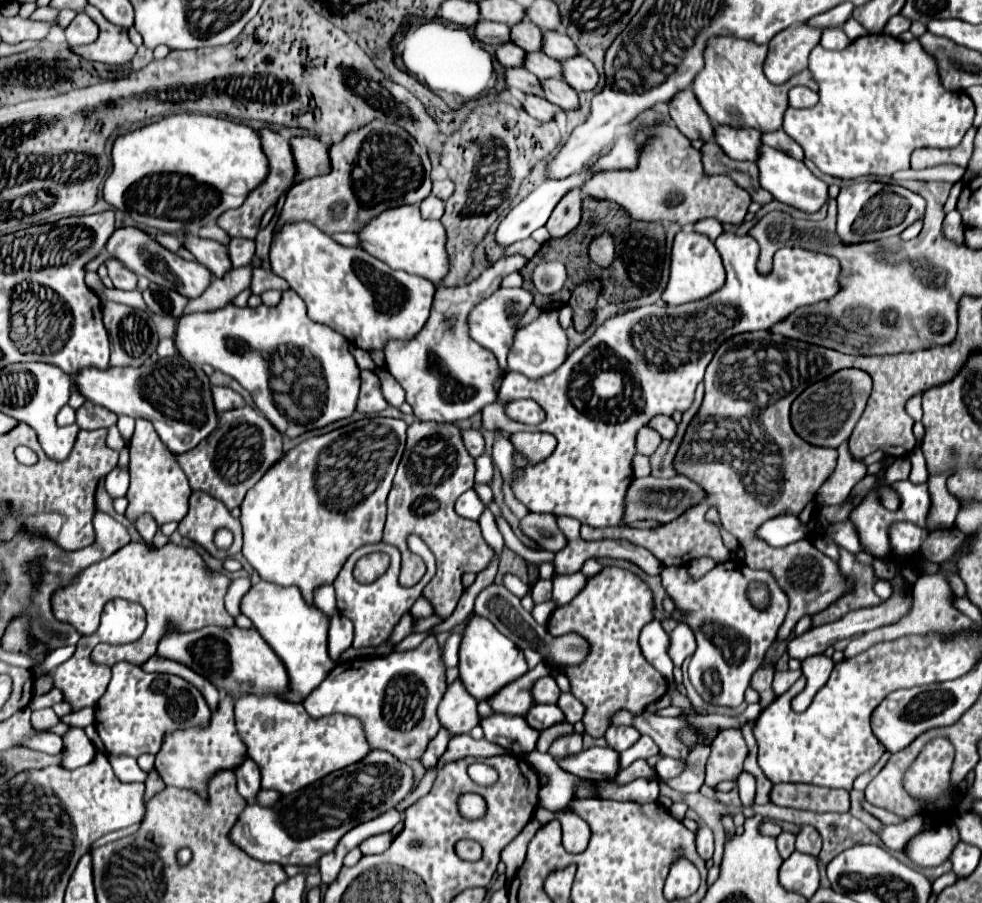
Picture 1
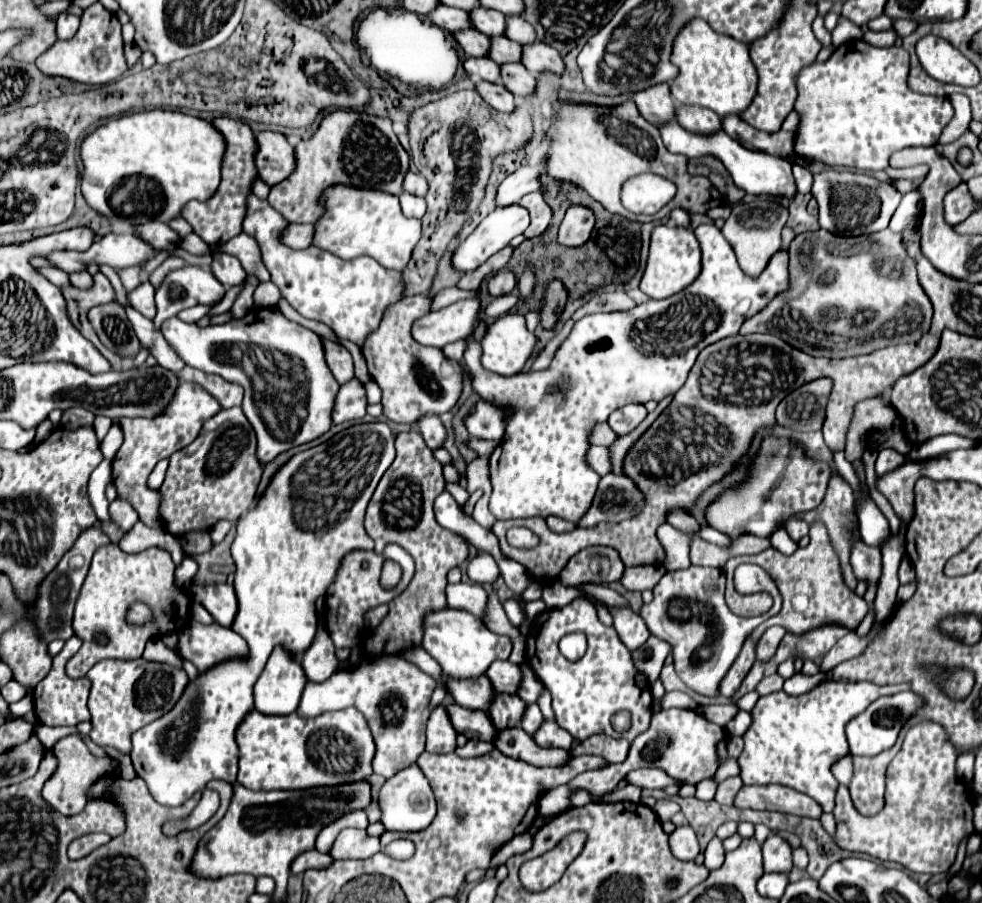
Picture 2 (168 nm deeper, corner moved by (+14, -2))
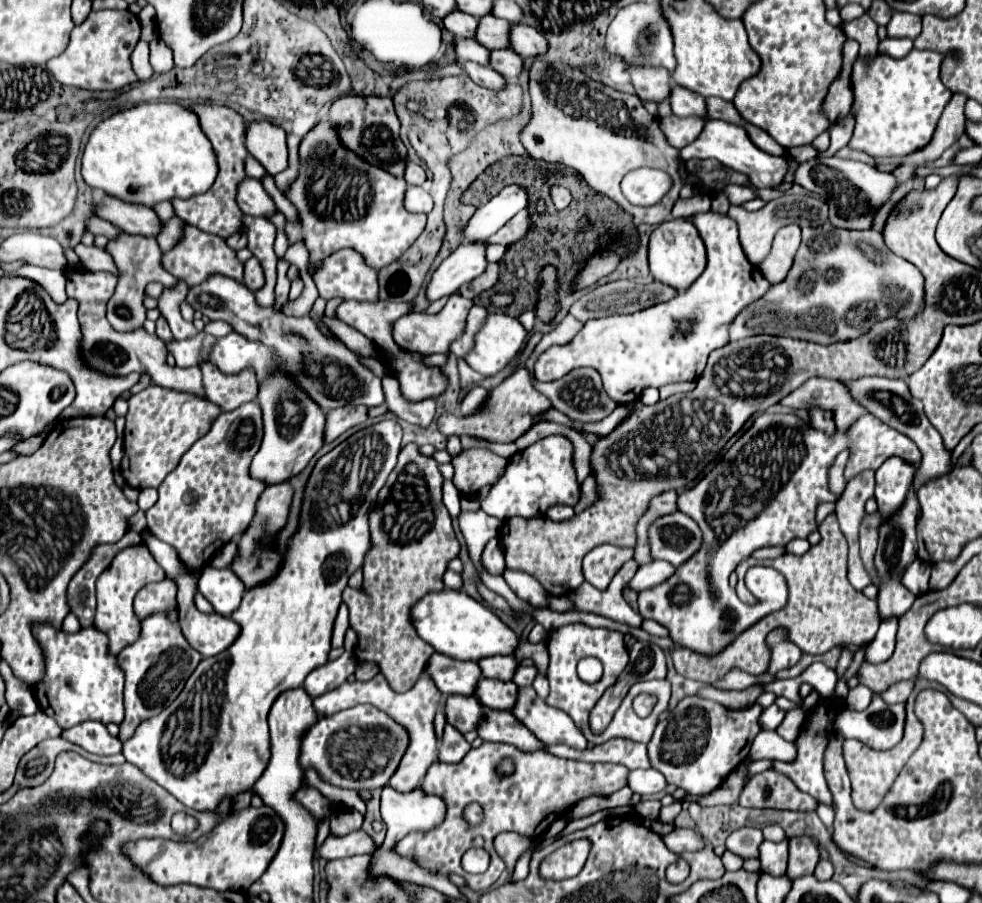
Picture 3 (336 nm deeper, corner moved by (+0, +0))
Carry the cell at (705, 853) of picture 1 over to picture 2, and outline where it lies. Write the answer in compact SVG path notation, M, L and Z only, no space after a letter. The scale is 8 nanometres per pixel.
M690 825L676 827L676 831L670 835L670 849L672 849L674 857L678 857L682 861L696 859L696 855L700 853L700 847L698 847L694 829Z

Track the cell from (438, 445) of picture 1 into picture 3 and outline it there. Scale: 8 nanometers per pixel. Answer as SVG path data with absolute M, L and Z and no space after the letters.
M414 443L406 445L400 451L400 459L392 469L392 475L388 475L388 483L380 489L376 507L368 517L368 523L374 545L372 551L368 551L368 555L364 557L364 581L360 589L346 587L342 593L342 601L350 609L350 627L358 635L358 645L354 649L356 659L376 663L390 687L398 693L404 693L414 687L416 679L424 673L426 661L434 653L434 649L416 635L410 621L410 607L426 593L444 589L442 575L446 571L446 563L458 557L460 551L450 515L442 503L442 475L438 471L438 463L432 457L420 455Z

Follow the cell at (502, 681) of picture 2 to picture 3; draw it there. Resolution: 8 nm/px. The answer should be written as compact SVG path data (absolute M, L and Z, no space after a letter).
M496 655L488 659L478 659L480 671L488 679L498 679L498 681L512 681L514 669L518 661L512 655Z

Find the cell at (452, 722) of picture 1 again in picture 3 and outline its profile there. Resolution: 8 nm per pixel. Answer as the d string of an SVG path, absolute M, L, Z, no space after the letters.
M446 725L442 745L440 745L440 761L444 763L458 763L470 751L470 743L462 737L460 731Z

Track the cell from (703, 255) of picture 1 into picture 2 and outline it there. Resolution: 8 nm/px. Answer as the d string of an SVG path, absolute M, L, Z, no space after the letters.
M658 225L652 231L648 265L646 265L644 277L640 281L640 289L652 299L666 299L674 293L680 293L682 289L686 289L686 285L692 285L694 277L698 277L698 273L702 271L700 261L702 261L700 245L698 245L698 239L694 237L692 229Z

